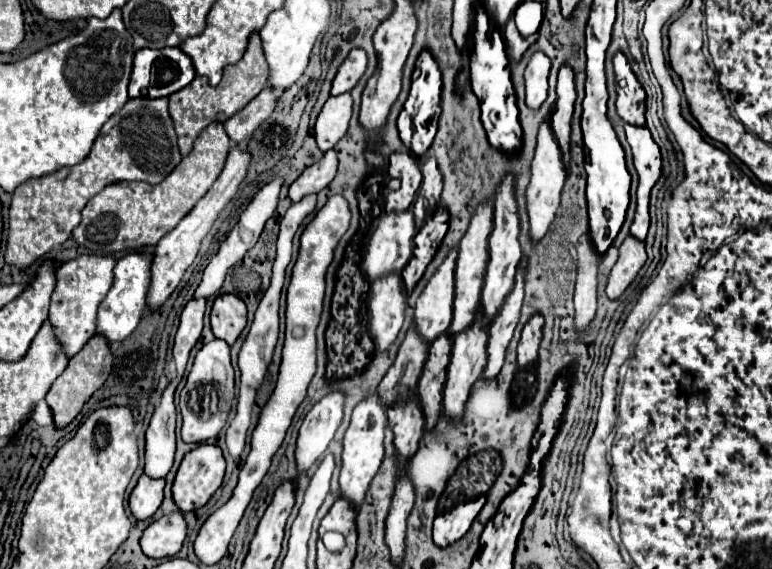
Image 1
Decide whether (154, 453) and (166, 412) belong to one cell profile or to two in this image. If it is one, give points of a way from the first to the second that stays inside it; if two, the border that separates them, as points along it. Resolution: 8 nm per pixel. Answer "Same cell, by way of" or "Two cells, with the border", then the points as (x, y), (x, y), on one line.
Same cell, by way of (160, 433)

